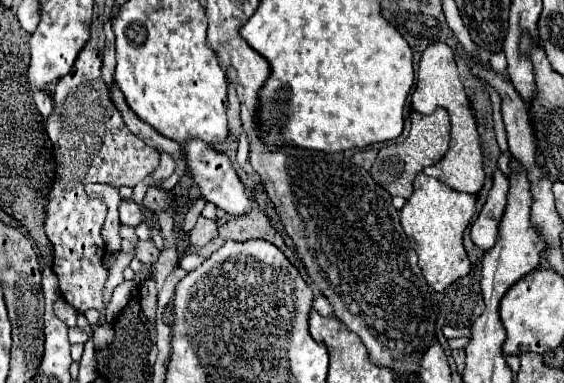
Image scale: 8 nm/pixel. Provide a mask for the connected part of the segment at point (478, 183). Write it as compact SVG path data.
M431 43L419 59L419 69L417 69L417 83L411 95L411 105L419 113L429 113L435 107L443 107L449 113L451 119L451 141L449 141L449 151L445 157L435 163L433 167L423 169L425 175L439 179L453 191L469 193L475 195L485 181L485 171L483 171L483 153L481 153L481 143L475 127L475 119L469 107L469 99L463 91L463 85L459 81L457 65L453 59L453 51L449 45L443 43Z

